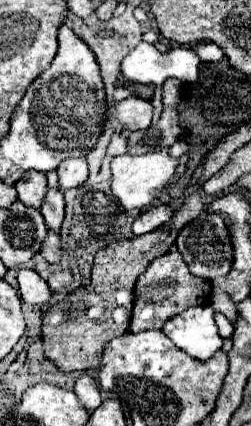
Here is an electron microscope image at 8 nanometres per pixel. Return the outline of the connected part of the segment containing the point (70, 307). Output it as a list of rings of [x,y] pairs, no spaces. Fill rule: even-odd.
[[[198,193],[190,195],[172,215],[168,223],[158,227],[152,233],[134,237],[130,241],[112,241],[110,245],[102,247],[94,255],[92,265],[92,277],[90,285],[80,287],[66,295],[62,301],[48,307],[48,311],[42,317],[42,343],[44,343],[44,355],[48,361],[52,361],[58,369],[72,373],[72,371],[84,371],[84,369],[98,369],[100,367],[100,355],[104,345],[120,337],[128,331],[130,313],[132,313],[132,301],[134,301],[134,283],[138,275],[148,267],[148,263],[164,253],[174,245],[180,229],[198,217],[204,203]]]

